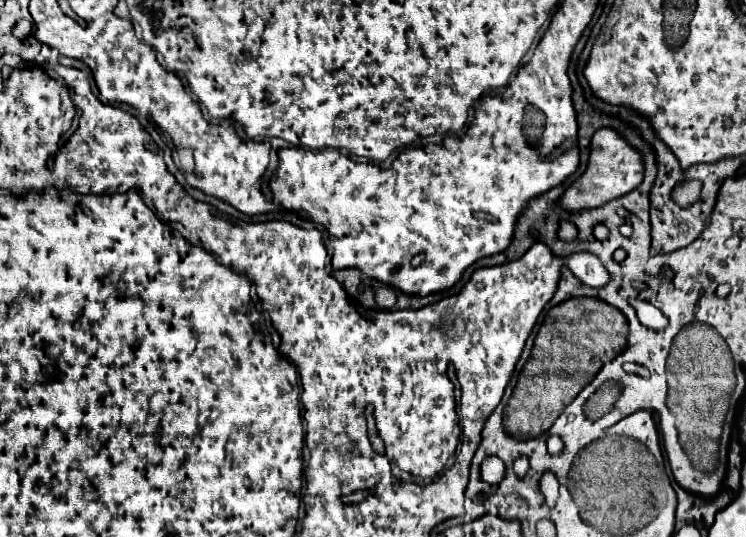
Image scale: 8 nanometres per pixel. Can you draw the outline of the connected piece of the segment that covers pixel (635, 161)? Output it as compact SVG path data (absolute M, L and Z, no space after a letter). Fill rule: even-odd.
M602 128L594 134L592 146L590 146L590 160L586 172L574 180L568 190L560 198L560 208L564 208L568 214L586 210L586 208L598 208L608 204L610 200L616 200L628 192L632 192L644 178L644 166L640 154L630 148L618 132L612 128ZM608 140L608 142L604 142Z

